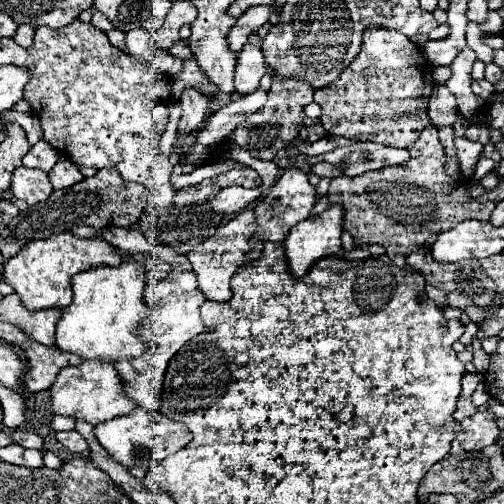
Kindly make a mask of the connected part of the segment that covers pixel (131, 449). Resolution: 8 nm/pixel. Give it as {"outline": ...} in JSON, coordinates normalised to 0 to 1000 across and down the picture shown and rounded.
{"outline":[[[266,810],[262,821],[234,825],[230,833],[194,841],[187,849],[187,865],[198,877],[198,885],[214,897],[214,905],[250,929],[274,929],[274,925],[282,929],[286,925],[286,897],[298,901],[306,913],[321,917],[333,901],[353,897],[357,889],[365,889],[381,873],[381,861],[373,857],[373,849],[365,841],[337,833],[317,817],[302,821],[282,810]]]}

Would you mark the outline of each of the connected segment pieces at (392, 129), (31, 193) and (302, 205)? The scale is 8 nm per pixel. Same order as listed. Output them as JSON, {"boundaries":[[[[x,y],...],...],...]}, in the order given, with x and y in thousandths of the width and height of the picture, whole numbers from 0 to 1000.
{"boundaries":[[[[734,56],[714,107],[671,159],[623,183],[623,202],[639,210],[635,242],[649,268],[806,294],[853,242],[845,218],[857,175],[857,135],[821,83],[786,60]]],[[[40,329],[24,341],[24,385],[52,405],[87,401],[103,377],[95,345],[83,337]]],[[[571,333],[556,357],[536,373],[536,381],[516,393],[504,409],[512,452],[504,460],[504,480],[563,480],[575,452],[607,437],[627,405],[627,373],[611,361],[611,349],[591,333]]]]}

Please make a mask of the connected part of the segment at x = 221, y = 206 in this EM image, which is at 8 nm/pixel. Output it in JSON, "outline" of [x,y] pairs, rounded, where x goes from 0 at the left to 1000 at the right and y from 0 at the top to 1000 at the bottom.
{"outline":[[[456,369],[433,381],[433,389],[425,397],[413,401],[413,409],[433,421],[433,425],[468,425],[488,417],[500,401],[508,401],[508,393],[516,393],[520,381],[512,373],[480,373],[480,369]]]}

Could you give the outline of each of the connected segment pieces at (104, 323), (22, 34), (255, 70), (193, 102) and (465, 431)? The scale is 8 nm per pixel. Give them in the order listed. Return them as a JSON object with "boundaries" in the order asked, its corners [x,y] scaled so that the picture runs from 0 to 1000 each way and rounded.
{"boundaries":[[[[242,520],[238,528],[198,528],[143,548],[143,603],[123,619],[111,687],[143,698],[163,714],[234,718],[238,710],[266,710],[286,698],[286,679],[266,663],[274,643],[302,619],[286,599],[290,540],[282,520]]],[[[60,48],[38,52],[34,65],[26,73],[28,81],[46,95],[56,95],[65,87],[67,54]]],[[[500,67],[500,75],[492,75],[492,83],[484,87],[468,119],[464,179],[472,187],[500,183],[516,167],[516,155],[524,151],[524,143],[528,143],[528,123],[520,111],[516,75],[512,67]]],[[[369,175],[365,179],[365,234],[357,238],[353,262],[369,266],[377,258],[389,258],[405,242],[409,218],[413,218],[413,194],[405,194],[385,175]]],[[[944,817],[937,829],[925,829],[913,837],[917,853],[905,861],[893,901],[913,905],[921,897],[956,893],[984,877],[992,853],[984,841],[984,829],[976,817]]]]}

